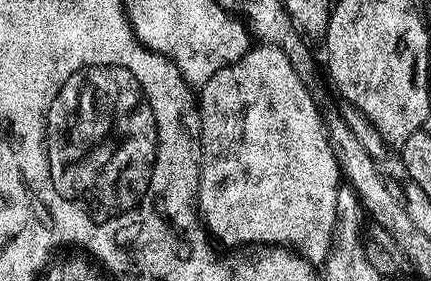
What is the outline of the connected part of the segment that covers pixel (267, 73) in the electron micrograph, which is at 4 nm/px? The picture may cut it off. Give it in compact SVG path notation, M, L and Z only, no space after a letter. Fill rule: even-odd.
M256 45L247 51L237 63L218 69L218 73L214 73L214 77L210 77L210 81L206 81L206 85L199 88L201 160L198 203L205 216L207 216L206 214L212 215L212 219L216 223L229 223L234 234L245 235L246 238L253 239L256 242L253 244L260 245L265 241L283 241L295 248L297 252L307 256L313 264L320 265L328 256L328 250L332 244L332 230L336 224L336 194L339 193L342 186L342 176L340 166L336 164L336 158L332 153L332 146L328 144L328 135L321 112L318 107L316 109L311 95L304 89L304 83L305 80L296 72L294 65L290 65L283 49L271 45Z

